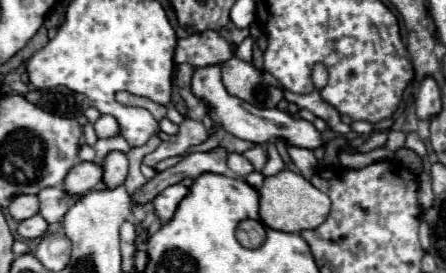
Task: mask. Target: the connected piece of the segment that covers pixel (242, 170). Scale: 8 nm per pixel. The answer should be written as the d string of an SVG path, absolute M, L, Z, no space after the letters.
M229 154L229 158L227 158L227 166L229 166L239 178L245 178L247 174L253 172L251 162L249 162L243 154Z

